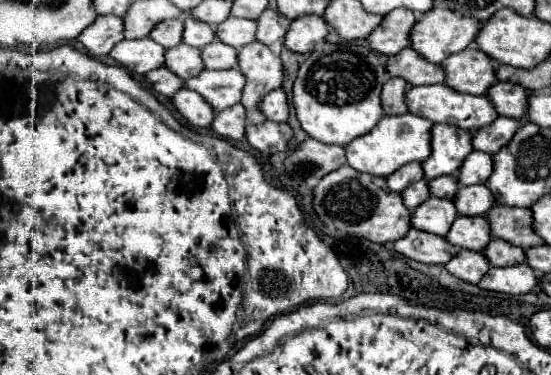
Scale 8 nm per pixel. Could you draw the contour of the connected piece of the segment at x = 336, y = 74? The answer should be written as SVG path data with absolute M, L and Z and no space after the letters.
M364 41L320 43L300 65L292 103L300 127L320 143L348 145L360 135L366 135L384 115L380 105L380 91L386 69L380 57Z

